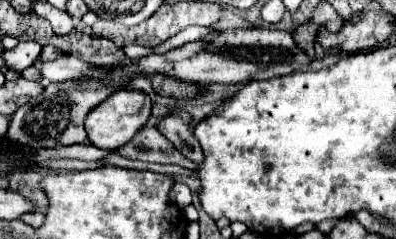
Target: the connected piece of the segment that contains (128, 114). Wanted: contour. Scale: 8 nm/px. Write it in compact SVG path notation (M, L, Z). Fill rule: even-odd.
M117 90L113 92L107 100L103 100L103 104L97 104L91 114L87 114L85 120L85 130L87 130L87 138L103 150L117 150L123 144L127 144L149 120L151 114L151 98L145 92L139 90Z

